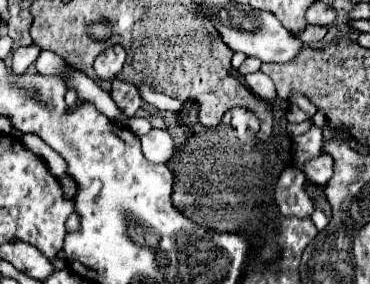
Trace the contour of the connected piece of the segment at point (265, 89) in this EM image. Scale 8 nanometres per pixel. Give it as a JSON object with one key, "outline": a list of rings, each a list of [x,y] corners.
{"outline":[[[256,71],[256,73],[252,73],[252,75],[246,75],[244,81],[246,81],[246,85],[252,89],[252,93],[256,93],[258,97],[268,99],[268,101],[276,99],[274,83],[272,83],[272,79],[270,79],[268,75],[264,75],[262,71]]]}

